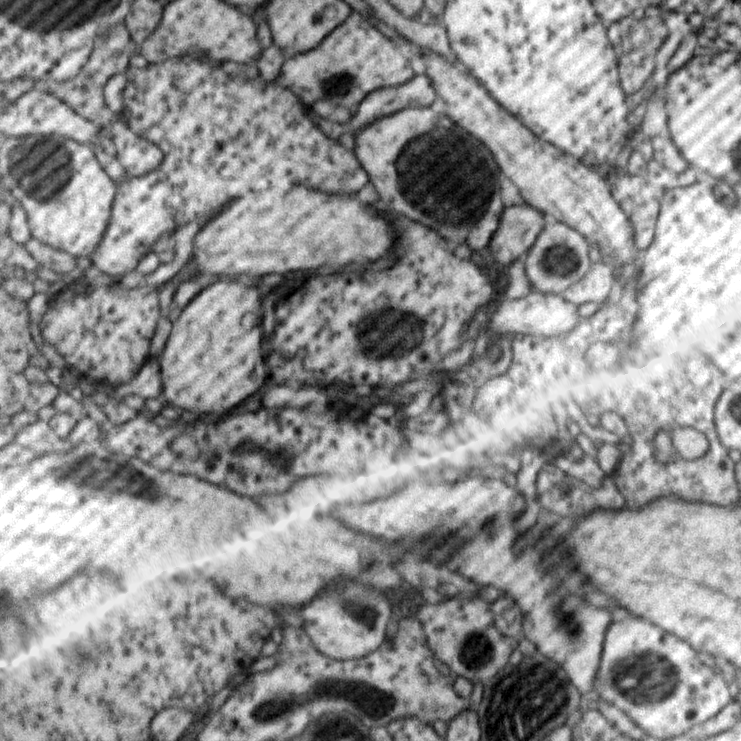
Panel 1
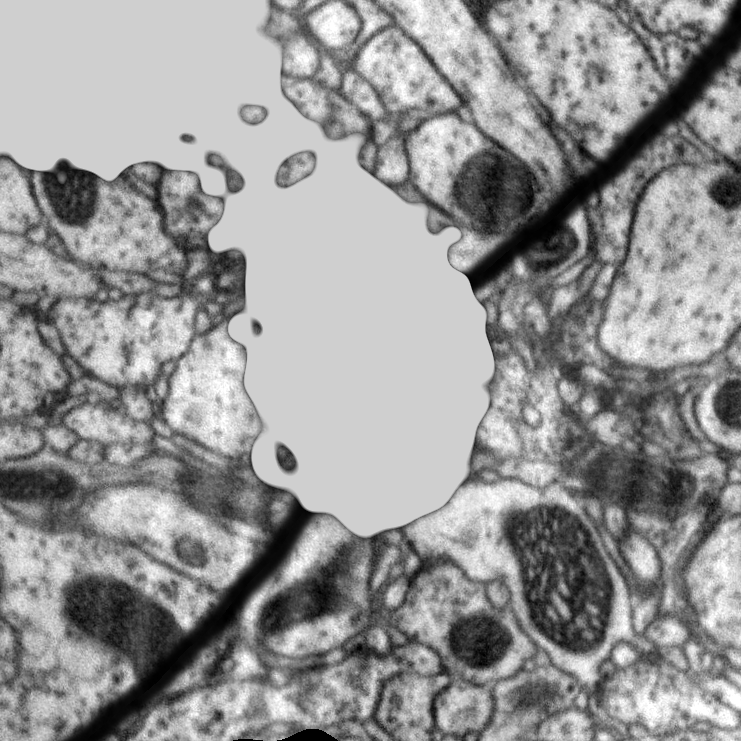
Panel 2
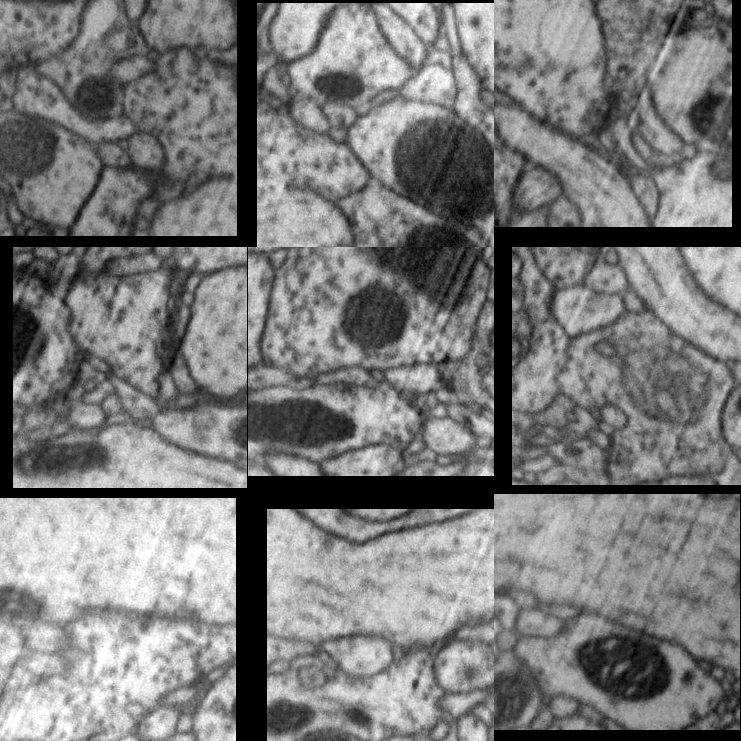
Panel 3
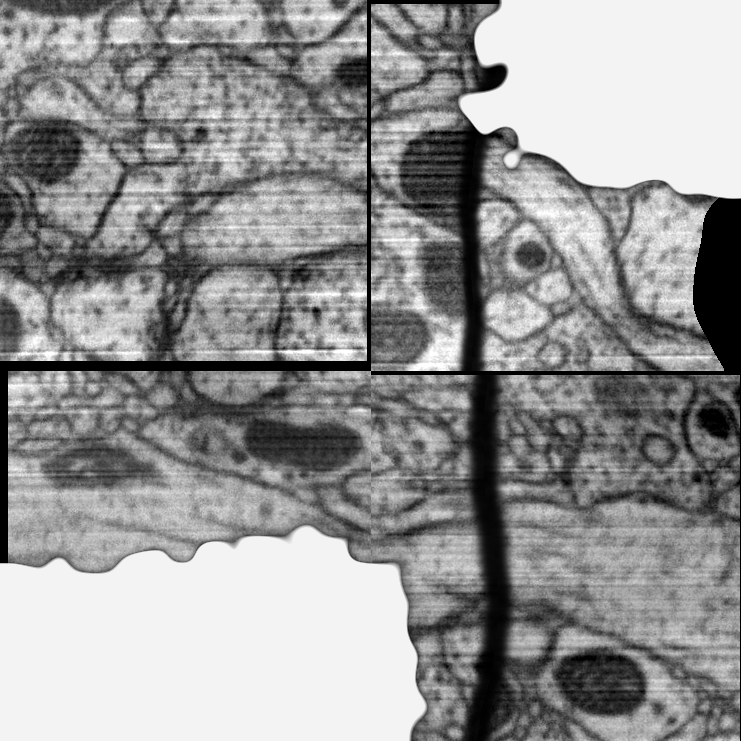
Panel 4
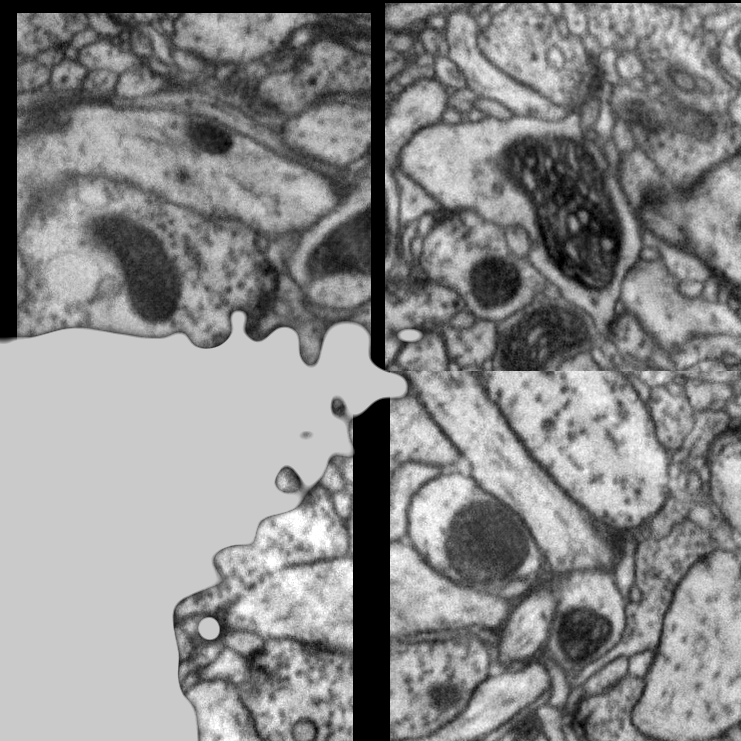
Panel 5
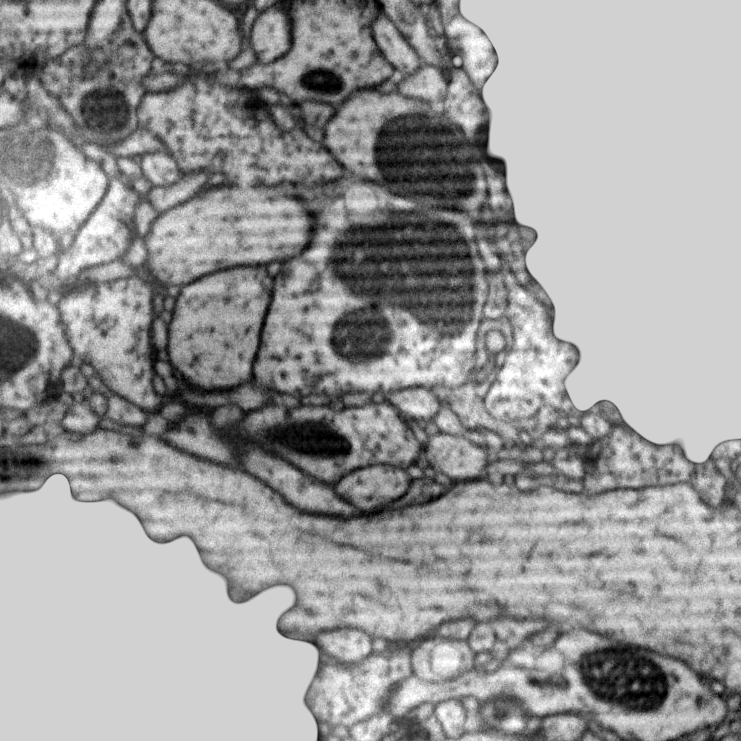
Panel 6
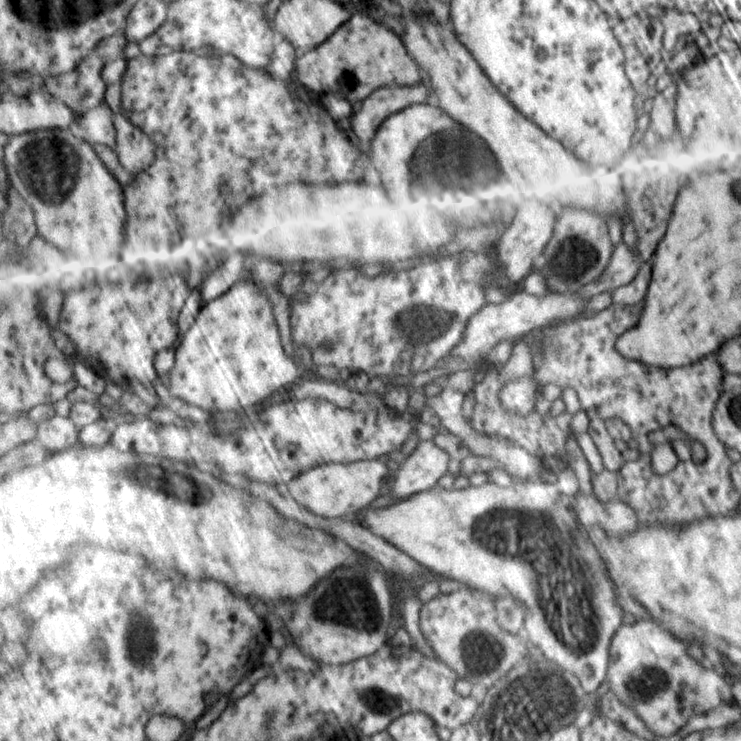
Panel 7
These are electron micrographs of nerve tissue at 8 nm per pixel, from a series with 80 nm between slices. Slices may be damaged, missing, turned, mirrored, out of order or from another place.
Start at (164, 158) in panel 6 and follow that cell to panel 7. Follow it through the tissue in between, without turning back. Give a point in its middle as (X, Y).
(138, 152)

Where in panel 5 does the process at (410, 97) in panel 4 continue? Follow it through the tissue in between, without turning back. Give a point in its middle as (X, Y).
(405, 484)

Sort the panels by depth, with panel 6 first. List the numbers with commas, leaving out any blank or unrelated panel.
6, 3, 4, 1, 7, 5, 2

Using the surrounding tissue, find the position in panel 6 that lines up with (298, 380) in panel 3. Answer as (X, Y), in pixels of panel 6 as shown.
(298, 399)

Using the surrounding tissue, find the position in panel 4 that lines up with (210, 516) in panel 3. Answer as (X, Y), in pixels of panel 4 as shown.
(243, 513)

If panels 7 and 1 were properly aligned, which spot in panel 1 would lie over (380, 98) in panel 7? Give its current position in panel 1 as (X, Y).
(379, 101)

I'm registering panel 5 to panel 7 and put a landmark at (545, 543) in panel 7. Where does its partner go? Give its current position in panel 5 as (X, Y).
(551, 177)

